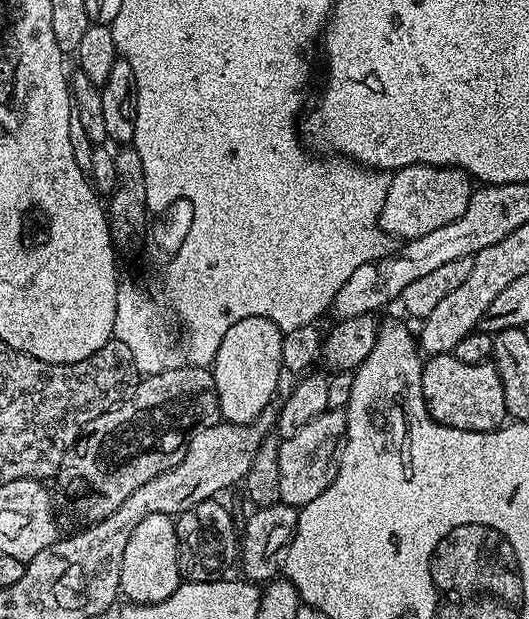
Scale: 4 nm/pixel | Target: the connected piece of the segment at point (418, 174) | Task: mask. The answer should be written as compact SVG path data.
M410 165L404 169L394 170L390 174L390 179L385 203L382 211L379 212L379 227L388 237L392 239L403 237L404 242L417 239L421 235L429 235L429 231L437 231L438 228L455 222L469 205L469 199L473 192L473 185L469 176L454 166Z

